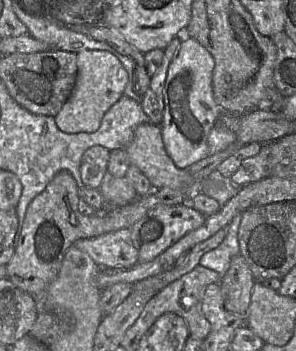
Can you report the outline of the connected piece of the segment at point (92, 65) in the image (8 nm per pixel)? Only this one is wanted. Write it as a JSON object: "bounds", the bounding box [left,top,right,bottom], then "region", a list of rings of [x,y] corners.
{"bounds":[54,50,127,134],"region":[[[100,50],[78,53],[76,83],[70,97],[54,117],[57,128],[67,134],[97,131],[105,113],[124,95],[127,82],[127,72],[113,54]]]}

